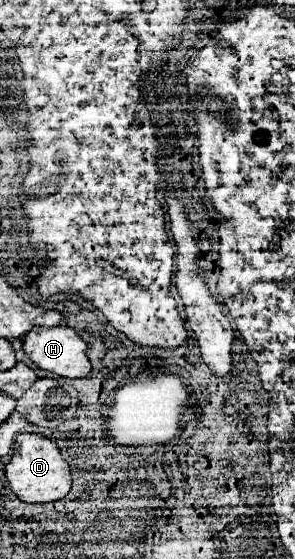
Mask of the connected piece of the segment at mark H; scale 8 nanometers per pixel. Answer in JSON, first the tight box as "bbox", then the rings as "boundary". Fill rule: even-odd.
{"bbox":[23,326,91,378],"boundary":[[[35,326],[23,338],[23,352],[31,358],[31,362],[37,368],[49,370],[61,378],[85,378],[91,372],[91,362],[85,356],[85,348],[87,344],[81,340],[81,336],[73,328],[67,328],[67,326],[55,326],[55,328]]]}

